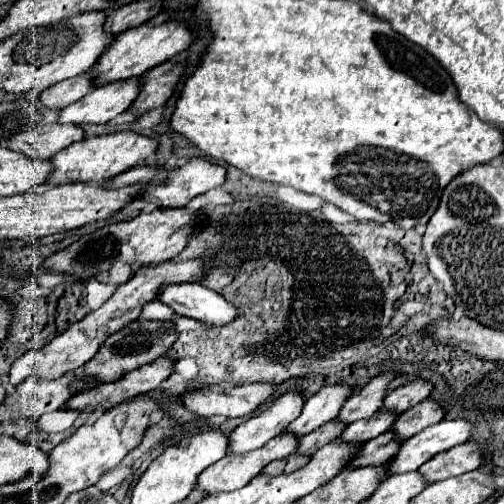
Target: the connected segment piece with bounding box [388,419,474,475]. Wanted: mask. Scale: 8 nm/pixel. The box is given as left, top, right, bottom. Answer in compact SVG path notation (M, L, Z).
M444 419L436 425L430 425L402 443L400 455L396 455L388 463L388 473L394 475L416 471L430 457L466 443L472 437L472 433L474 425L464 419Z

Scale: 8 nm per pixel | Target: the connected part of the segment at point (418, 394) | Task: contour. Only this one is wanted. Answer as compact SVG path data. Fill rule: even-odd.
M416 379L404 387L398 387L394 391L390 391L384 399L384 409L394 409L398 413L404 413L406 409L410 409L412 405L424 401L430 397L434 385L430 381L422 381Z

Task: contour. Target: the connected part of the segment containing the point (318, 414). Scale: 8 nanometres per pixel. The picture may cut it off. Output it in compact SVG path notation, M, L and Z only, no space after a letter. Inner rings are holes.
M344 383L324 385L316 395L312 395L306 401L300 417L296 421L292 421L292 425L288 425L286 431L292 431L296 437L304 437L304 435L312 433L326 421L336 419L336 415L340 413L342 405L346 403L346 399L350 395L352 395L350 385L344 385Z

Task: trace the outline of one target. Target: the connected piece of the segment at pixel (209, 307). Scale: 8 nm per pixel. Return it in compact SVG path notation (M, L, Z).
M200 283L170 285L160 293L160 301L172 307L178 315L192 317L208 325L226 325L238 317L238 309L232 303Z

